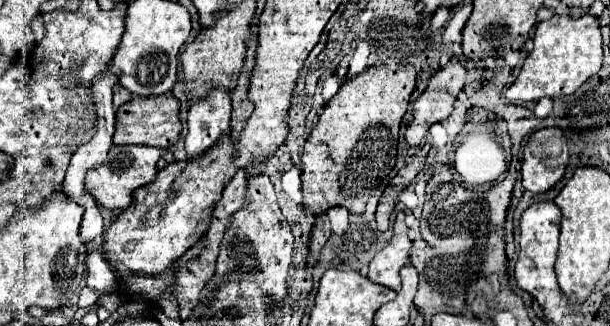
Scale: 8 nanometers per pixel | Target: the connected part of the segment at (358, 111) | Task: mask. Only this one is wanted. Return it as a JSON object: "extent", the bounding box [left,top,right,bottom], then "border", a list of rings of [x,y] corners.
{"extent":[301,65,417,215],"border":[[[411,65],[391,69],[391,67],[367,67],[361,75],[349,79],[337,95],[325,105],[319,125],[311,131],[305,151],[303,151],[303,175],[301,175],[301,191],[303,191],[303,207],[313,215],[321,215],[331,207],[345,207],[349,213],[361,215],[365,211],[367,199],[375,193],[381,181],[395,167],[397,157],[397,137],[401,119],[407,111],[411,93],[415,91],[417,71]]]}

